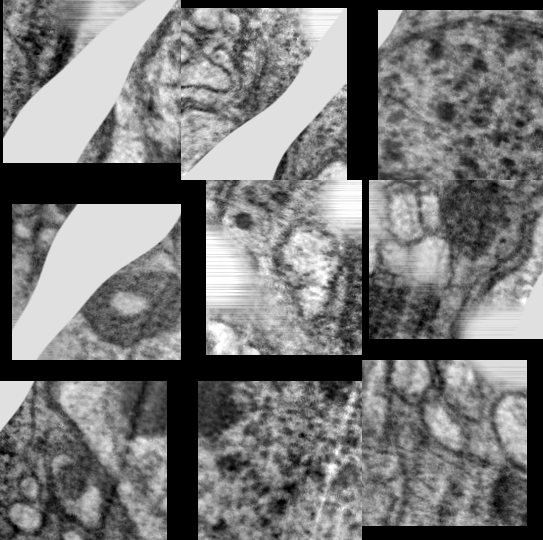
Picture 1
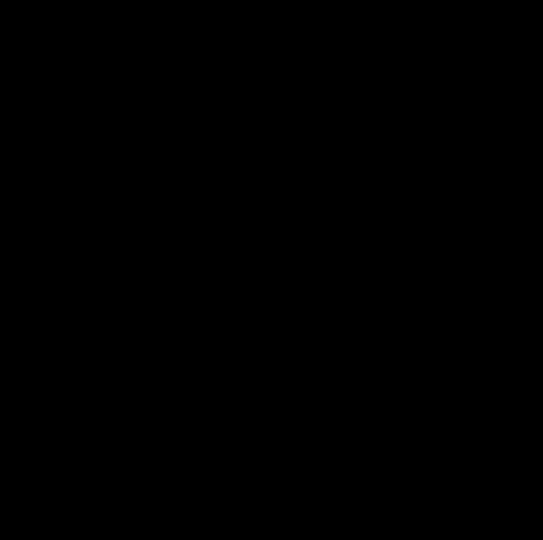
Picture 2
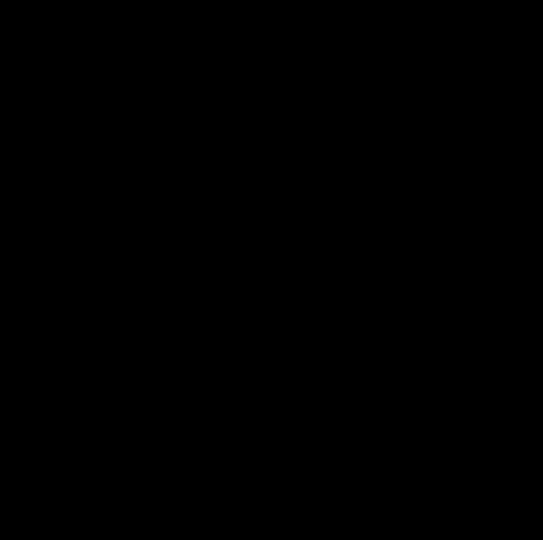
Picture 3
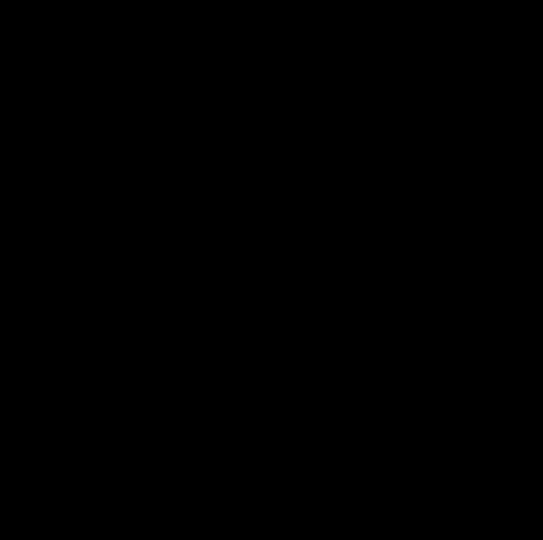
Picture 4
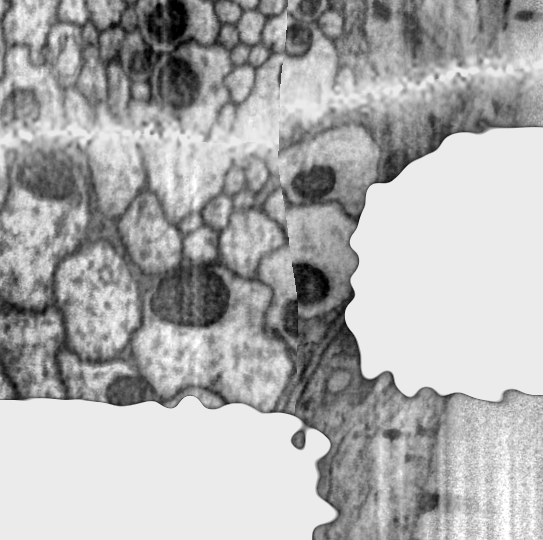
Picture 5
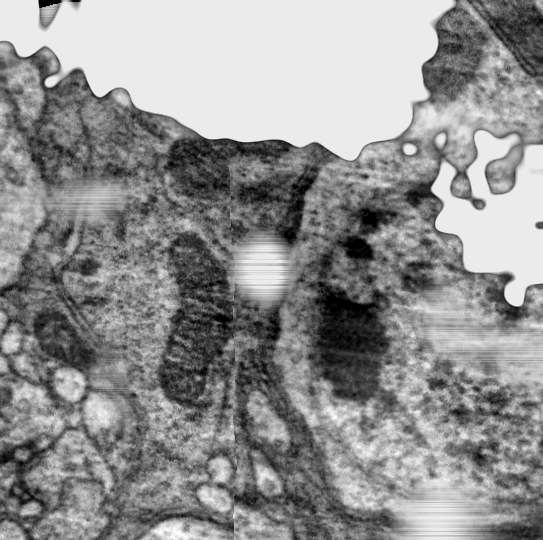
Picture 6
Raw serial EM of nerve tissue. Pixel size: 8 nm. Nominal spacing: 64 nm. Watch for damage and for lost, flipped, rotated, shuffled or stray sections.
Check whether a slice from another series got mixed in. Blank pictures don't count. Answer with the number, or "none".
5

